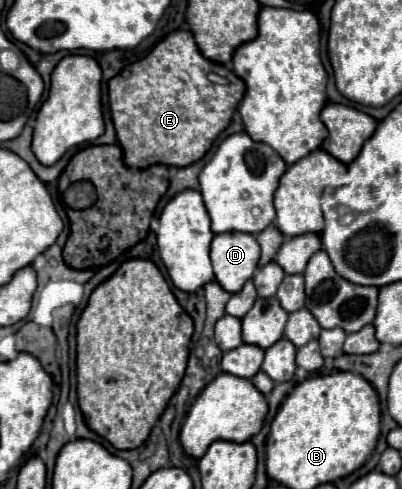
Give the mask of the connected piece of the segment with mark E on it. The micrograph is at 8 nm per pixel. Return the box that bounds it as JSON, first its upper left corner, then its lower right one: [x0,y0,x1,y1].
[109,31,245,169]

